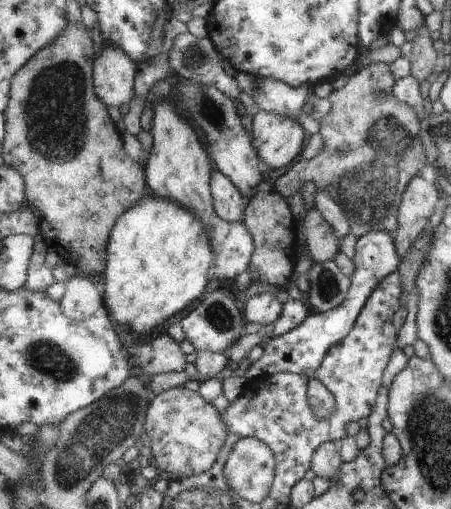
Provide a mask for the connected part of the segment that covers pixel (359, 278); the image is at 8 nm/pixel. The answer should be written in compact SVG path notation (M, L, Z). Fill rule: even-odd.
M373 231L357 238L355 246L356 273L351 277L351 290L345 302L326 313L310 314L307 320L289 334L272 338L263 348L263 355L246 370L247 378L269 377L282 373L315 373L321 368L331 347L339 344L354 329L362 310L366 307L376 286L391 273L398 271L400 256L395 248L394 236L388 231Z

